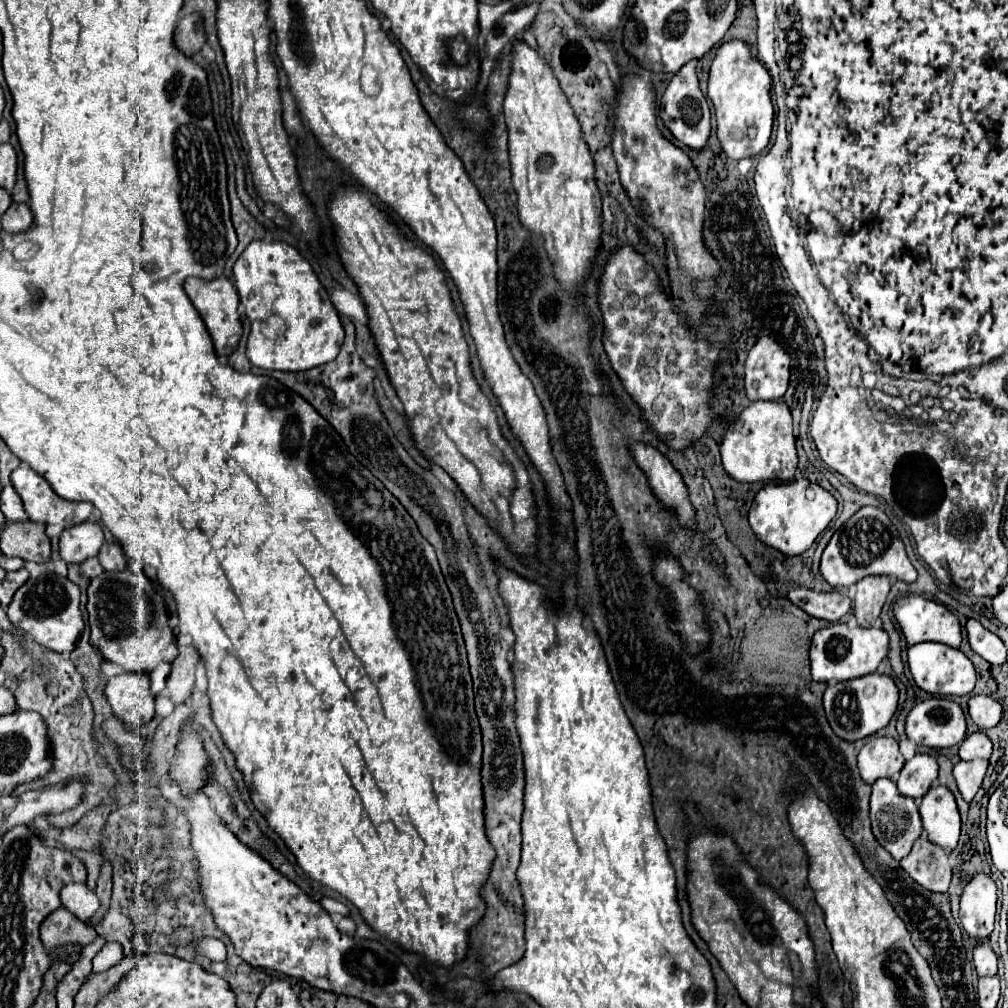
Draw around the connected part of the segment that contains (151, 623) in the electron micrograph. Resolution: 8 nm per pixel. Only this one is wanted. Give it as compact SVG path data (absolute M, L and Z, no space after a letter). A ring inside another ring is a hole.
M123 570L123 572L103 572L101 576L93 578L87 588L87 612L89 612L91 644L101 652L105 660L119 664L125 672L149 674L157 664L173 662L177 658L175 634L169 626L169 616L163 598L145 574L133 574L129 570Z

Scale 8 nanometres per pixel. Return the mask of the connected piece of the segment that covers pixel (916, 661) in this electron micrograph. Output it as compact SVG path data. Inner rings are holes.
M921 642L913 644L907 654L907 662L917 686L925 692L939 694L939 696L963 696L971 694L975 688L975 666L973 662L957 648L939 642Z

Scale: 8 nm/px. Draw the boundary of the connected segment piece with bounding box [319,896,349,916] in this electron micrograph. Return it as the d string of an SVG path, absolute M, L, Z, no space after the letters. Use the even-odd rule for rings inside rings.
M321 898L319 900L321 904L323 904L323 908L331 914L331 912L339 912L339 914L343 914L343 916L349 916L349 910L347 910L347 906L343 906L341 902L337 902L337 900L333 900L333 898Z

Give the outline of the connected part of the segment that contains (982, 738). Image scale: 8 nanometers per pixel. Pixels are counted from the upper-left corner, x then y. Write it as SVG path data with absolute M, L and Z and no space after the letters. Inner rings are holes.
M983 732L969 734L961 748L959 748L961 760L977 760L977 758L991 758L991 740Z

